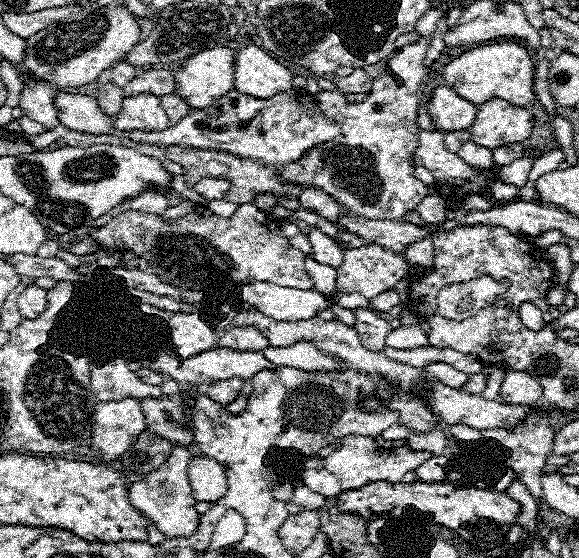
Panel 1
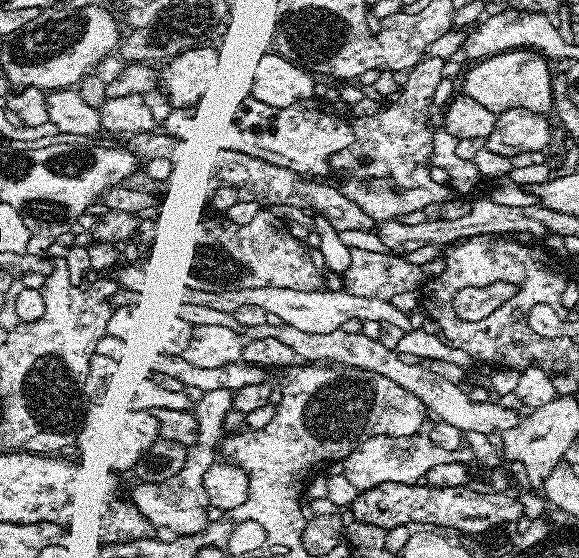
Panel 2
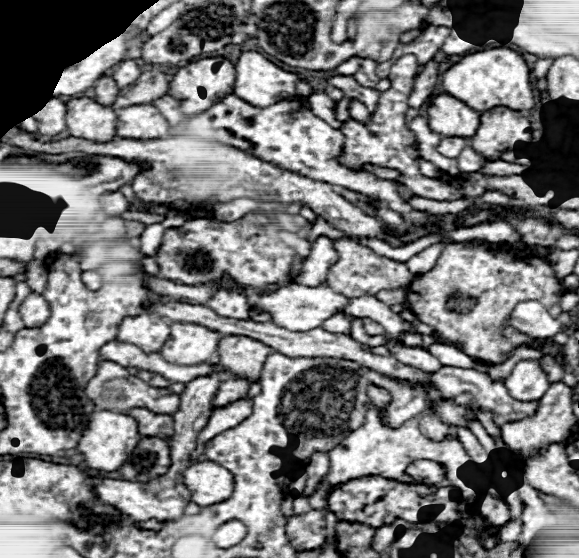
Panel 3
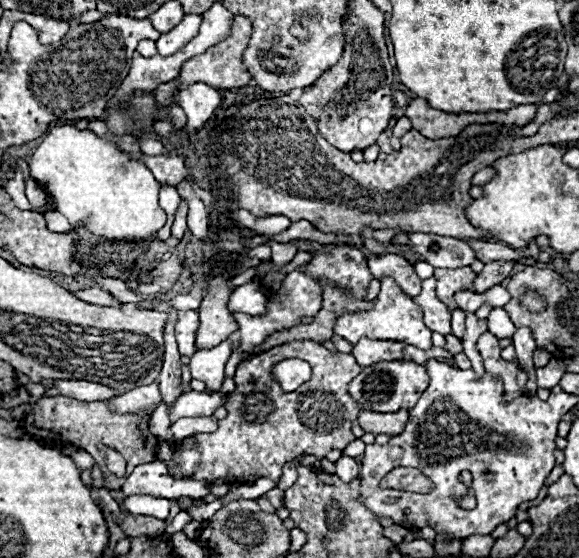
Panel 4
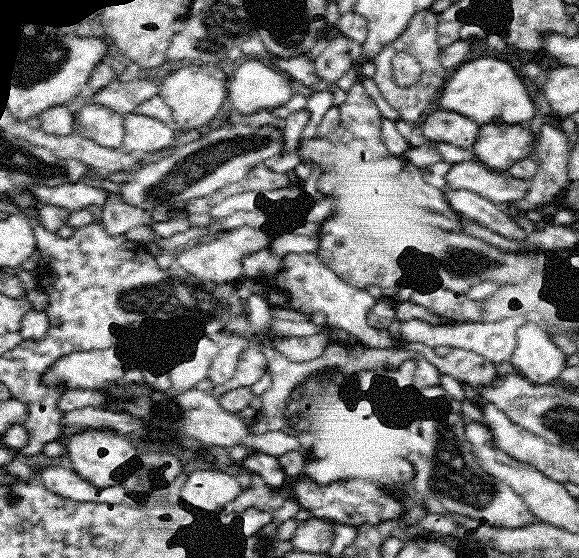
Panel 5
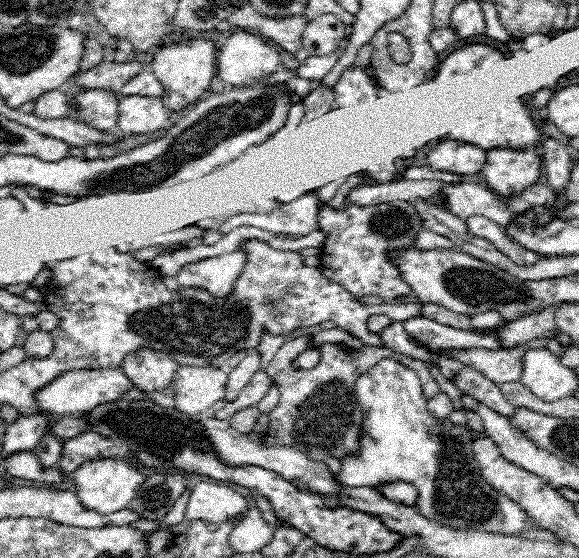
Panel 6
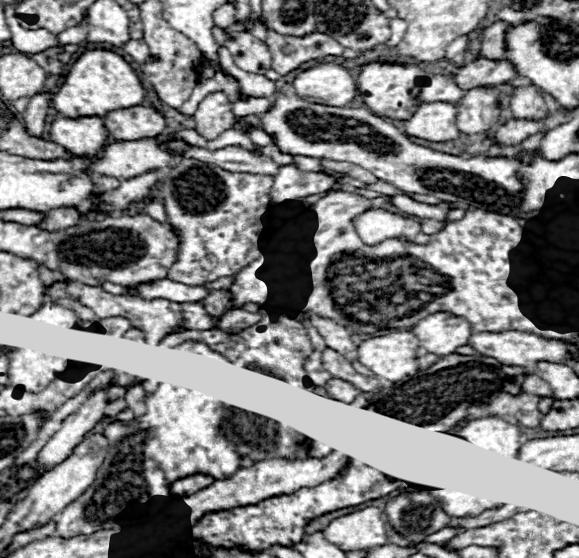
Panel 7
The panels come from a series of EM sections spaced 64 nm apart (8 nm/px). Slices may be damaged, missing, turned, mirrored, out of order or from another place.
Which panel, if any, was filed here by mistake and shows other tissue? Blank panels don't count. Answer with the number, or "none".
4

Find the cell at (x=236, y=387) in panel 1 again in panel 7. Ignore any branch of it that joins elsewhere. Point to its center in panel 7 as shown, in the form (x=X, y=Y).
(x=343, y=392)

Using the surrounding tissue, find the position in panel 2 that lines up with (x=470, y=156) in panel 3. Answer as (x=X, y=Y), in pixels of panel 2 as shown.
(x=485, y=160)

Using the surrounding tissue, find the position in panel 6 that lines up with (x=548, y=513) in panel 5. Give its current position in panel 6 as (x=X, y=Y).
(x=551, y=523)

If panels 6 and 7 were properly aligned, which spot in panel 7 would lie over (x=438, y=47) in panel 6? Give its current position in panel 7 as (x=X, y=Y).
(x=138, y=52)

